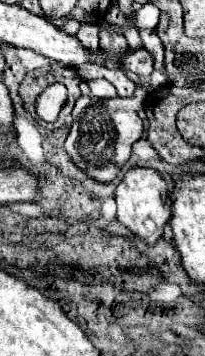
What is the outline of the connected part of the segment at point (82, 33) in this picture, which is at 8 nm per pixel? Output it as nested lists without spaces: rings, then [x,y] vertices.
[[[83,23],[77,31],[77,39],[83,47],[89,47],[89,51],[97,51],[97,47],[99,47],[99,29],[91,23]]]

